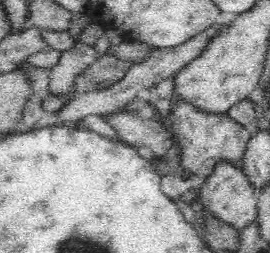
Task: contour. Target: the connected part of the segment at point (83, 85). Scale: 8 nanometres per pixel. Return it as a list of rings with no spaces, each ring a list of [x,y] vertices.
[[[104,53],[76,77],[75,90],[80,93],[93,90],[98,82],[104,82],[104,80],[110,83],[118,82],[124,78],[134,63],[136,62],[122,60],[115,54]]]

